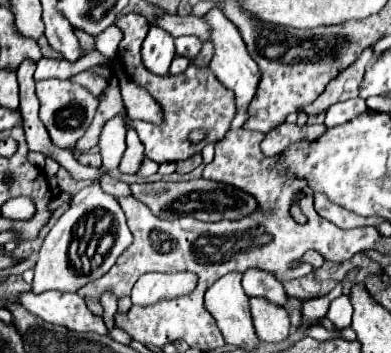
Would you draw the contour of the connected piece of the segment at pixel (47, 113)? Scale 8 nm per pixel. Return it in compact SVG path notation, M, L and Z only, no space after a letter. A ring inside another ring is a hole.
M39 80L37 82L37 98L41 104L39 116L45 124L45 128L51 134L51 140L61 146L73 150L75 142L85 134L87 126L91 124L97 108L97 98L91 96L83 86L71 82L71 80Z

